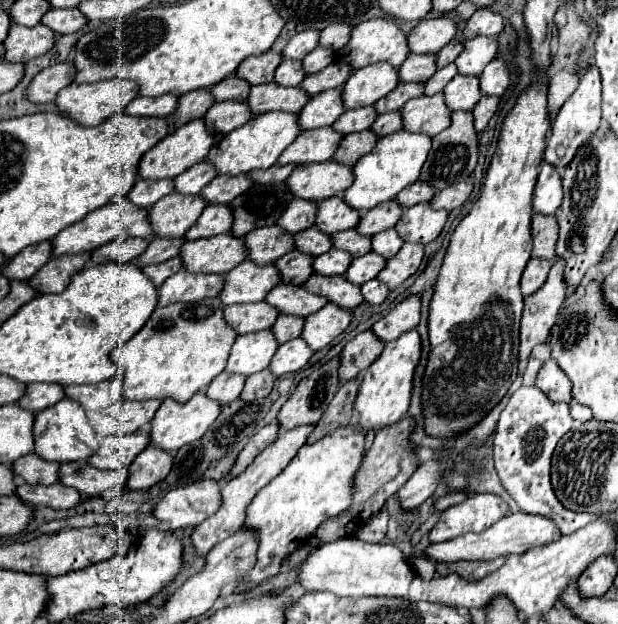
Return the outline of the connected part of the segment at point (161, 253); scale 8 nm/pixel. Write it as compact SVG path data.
M153 238L147 246L147 250L141 254L141 258L135 258L133 264L137 268L149 266L149 264L157 264L163 260L169 260L171 256L179 254L179 246L185 242L185 238L177 238L177 240L161 240L161 238Z

